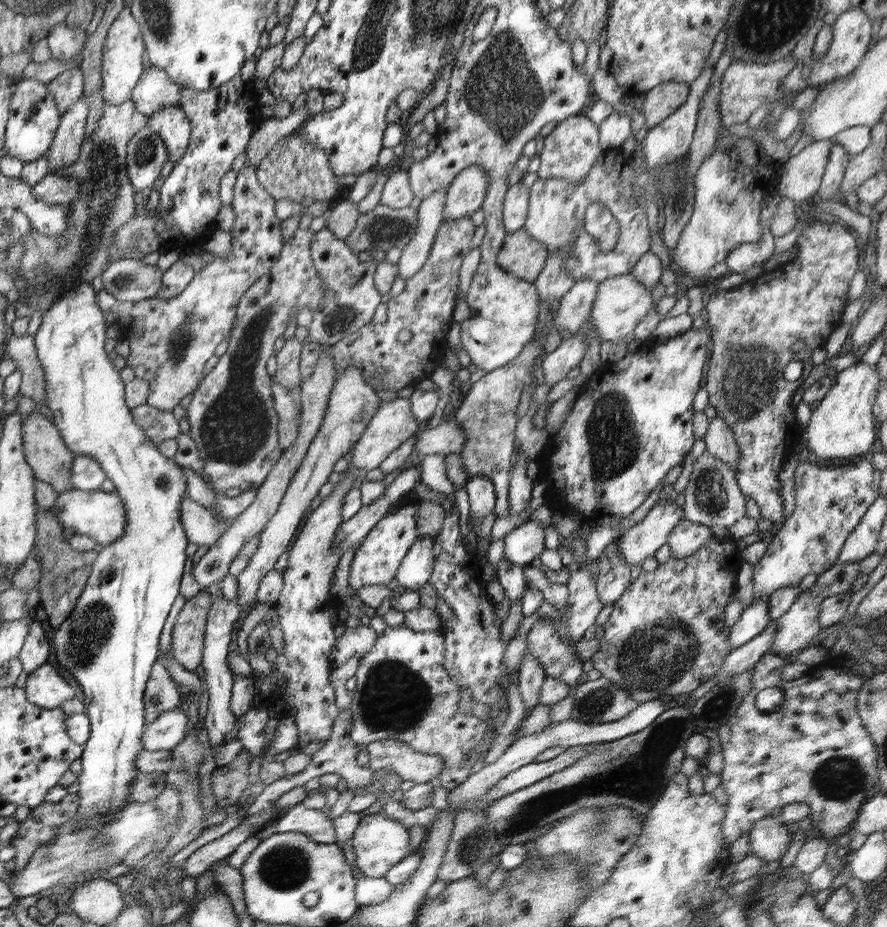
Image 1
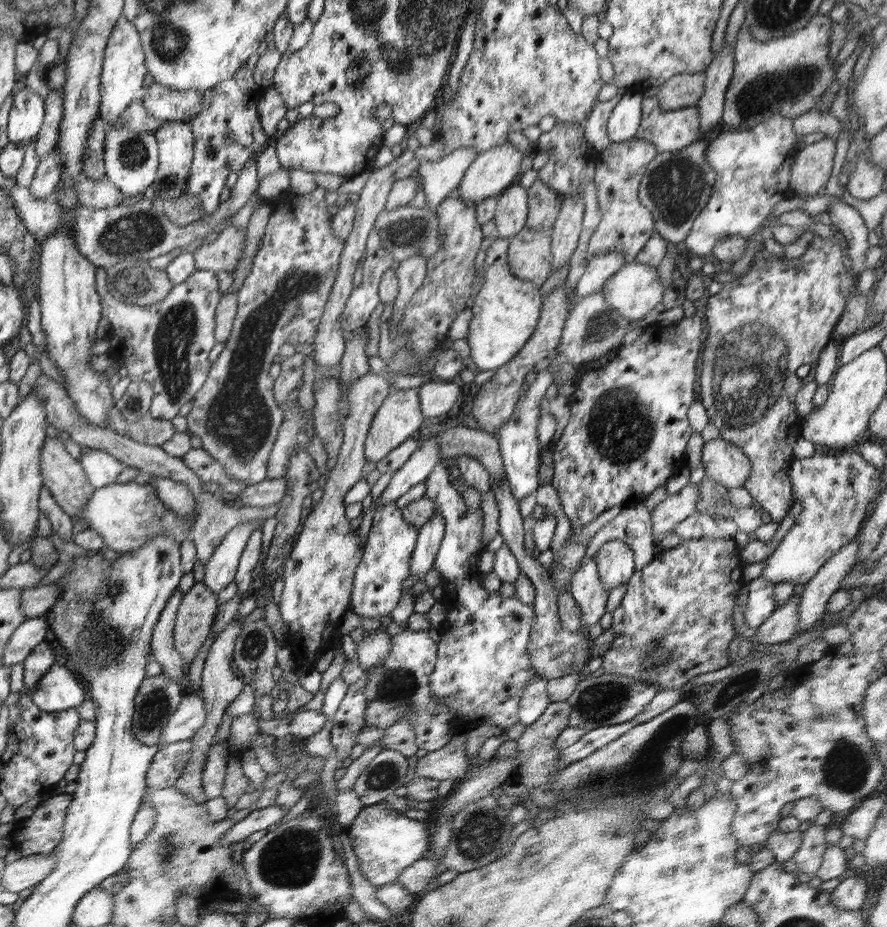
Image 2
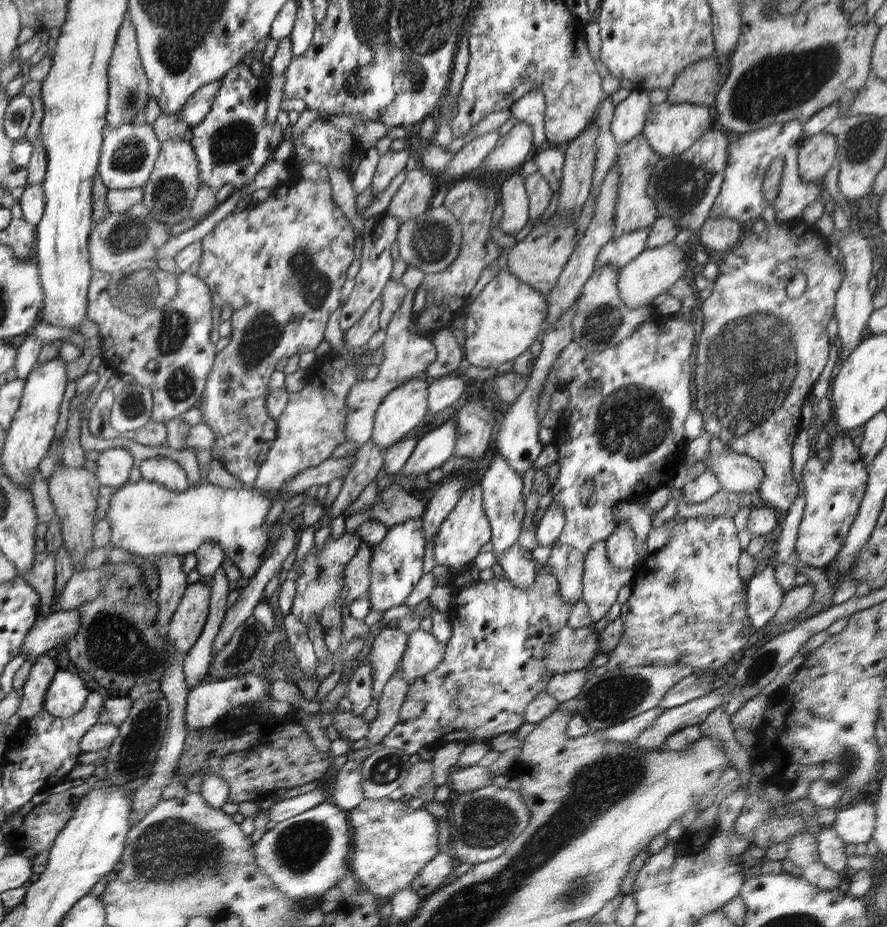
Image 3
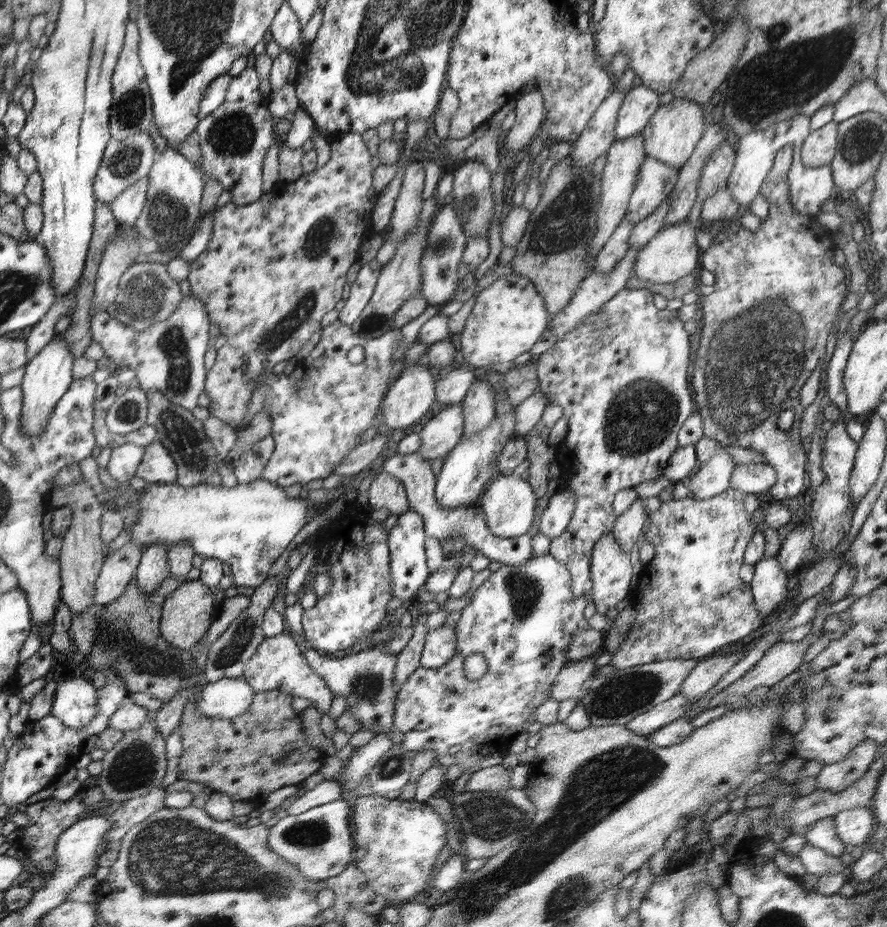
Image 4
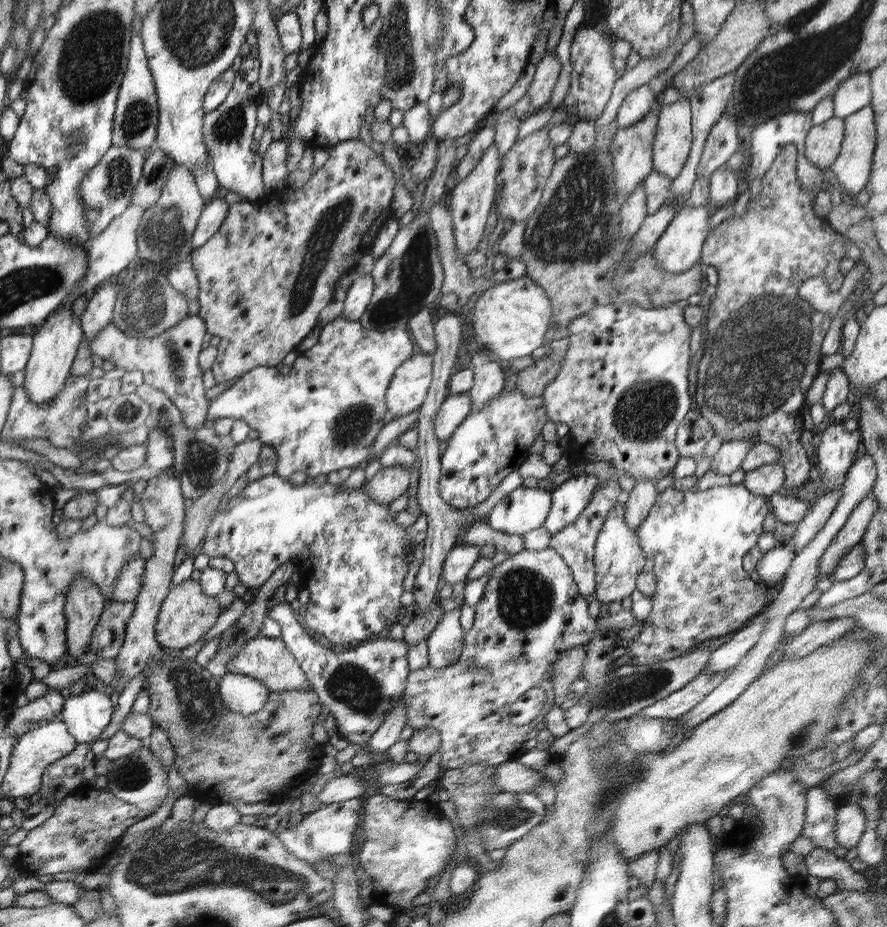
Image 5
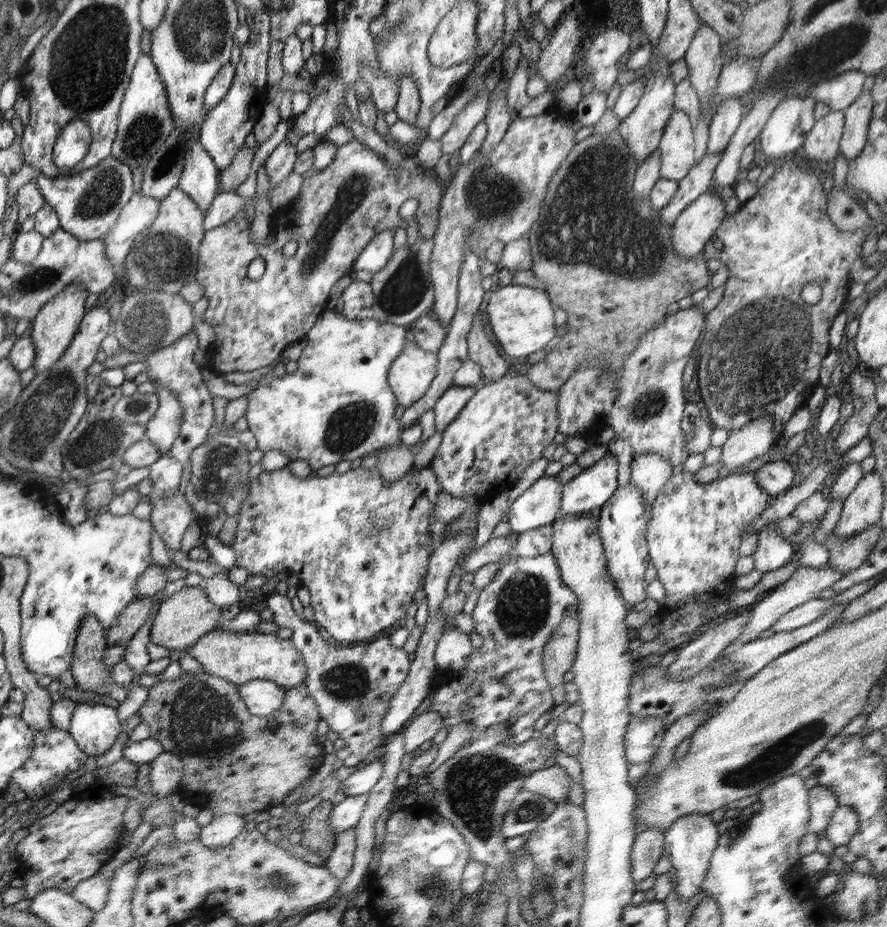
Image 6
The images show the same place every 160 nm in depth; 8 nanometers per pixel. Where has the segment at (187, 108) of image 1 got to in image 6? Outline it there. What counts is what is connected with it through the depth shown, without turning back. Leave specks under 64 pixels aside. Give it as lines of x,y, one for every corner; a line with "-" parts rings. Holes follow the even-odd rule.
264,10
252,16
253,25
249,39
241,44
240,61
235,64
235,77
231,87
223,96
218,106
210,109
199,126
199,141
208,151
220,171
228,167
234,155
245,146
244,140
256,124
263,109
268,104
267,98
267,62
271,43
271,20
269,12

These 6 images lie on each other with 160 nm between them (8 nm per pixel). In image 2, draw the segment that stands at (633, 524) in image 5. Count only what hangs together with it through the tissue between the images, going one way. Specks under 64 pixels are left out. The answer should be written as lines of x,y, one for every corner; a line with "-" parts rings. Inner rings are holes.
621,540
605,542
593,558
599,570
600,582
609,591
626,585
637,572
633,550

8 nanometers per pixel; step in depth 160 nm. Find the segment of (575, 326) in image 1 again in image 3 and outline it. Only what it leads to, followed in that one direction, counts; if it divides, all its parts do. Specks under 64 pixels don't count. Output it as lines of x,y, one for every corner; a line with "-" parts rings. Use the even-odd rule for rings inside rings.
643,228
610,239
598,253
595,270
604,265
614,265
619,269
626,266
647,247
647,238
651,231
650,228

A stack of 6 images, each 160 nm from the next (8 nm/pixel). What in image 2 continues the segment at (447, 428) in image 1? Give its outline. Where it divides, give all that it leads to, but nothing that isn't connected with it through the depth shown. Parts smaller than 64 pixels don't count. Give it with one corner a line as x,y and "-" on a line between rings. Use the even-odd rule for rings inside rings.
459,425
440,432
436,440
440,446
440,458
447,459
447,462
458,456
470,456
479,460
489,472
490,491
495,490
495,484
505,476
496,435

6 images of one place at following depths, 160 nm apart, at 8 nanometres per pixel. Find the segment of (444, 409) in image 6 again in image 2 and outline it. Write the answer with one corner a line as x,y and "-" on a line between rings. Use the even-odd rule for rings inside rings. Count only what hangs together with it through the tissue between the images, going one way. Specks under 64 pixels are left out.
430,438
410,456
402,468
392,475
388,486
378,499
378,507
396,502
412,486
426,481
439,462
441,462
441,458
438,440

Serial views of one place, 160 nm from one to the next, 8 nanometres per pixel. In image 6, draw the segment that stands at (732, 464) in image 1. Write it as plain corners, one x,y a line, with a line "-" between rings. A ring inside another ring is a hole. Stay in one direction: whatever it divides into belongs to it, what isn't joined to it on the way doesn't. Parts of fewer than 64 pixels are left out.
772,461
757,470
757,483
772,497
784,494
794,486
795,473
800,470
789,461

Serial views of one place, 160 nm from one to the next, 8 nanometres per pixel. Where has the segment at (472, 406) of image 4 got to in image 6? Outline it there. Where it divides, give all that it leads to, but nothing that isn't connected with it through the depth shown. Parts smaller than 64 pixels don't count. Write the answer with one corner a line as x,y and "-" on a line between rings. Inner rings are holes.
482,312
474,316
474,324
468,336
469,359
482,368
482,383
496,382
511,371
510,360
498,352
498,346
490,342
484,330

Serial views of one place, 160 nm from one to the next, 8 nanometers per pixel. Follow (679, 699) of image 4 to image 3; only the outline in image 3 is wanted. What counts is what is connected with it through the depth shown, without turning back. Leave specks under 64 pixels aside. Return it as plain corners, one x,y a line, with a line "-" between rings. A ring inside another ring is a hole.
656,707
646,712
637,714
632,718
626,719
620,724
611,726
600,730
601,735
609,741
618,741
625,743
632,743
644,732
646,729
650,728
656,722
657,718
663,714
665,708

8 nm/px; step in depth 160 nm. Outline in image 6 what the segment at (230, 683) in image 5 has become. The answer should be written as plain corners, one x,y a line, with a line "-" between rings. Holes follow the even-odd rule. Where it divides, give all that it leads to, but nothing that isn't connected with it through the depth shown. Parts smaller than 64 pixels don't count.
251,680
239,685
240,696
254,716
274,716
283,706
285,691
271,680

